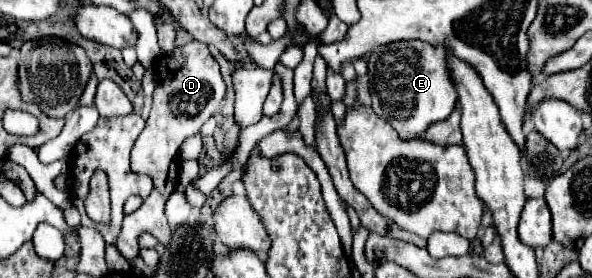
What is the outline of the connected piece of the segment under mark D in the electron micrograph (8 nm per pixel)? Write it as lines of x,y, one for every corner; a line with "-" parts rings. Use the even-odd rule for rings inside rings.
193,40
191,44
183,46
183,52
177,52
173,56
163,56
157,68
167,68
167,74
157,82
151,116
131,152
131,170
139,174
149,174
153,178
153,192
147,200
143,200
139,210
125,216
121,226
121,236
117,236
115,240
117,250
127,260
133,260
137,256
137,238
141,232
151,232
161,244
165,244
171,238
169,222
165,216
165,202
177,186
179,148
185,138
201,130
201,126
207,122
209,116
215,114
225,96
225,80
219,72
219,64
209,54
207,44
203,42

